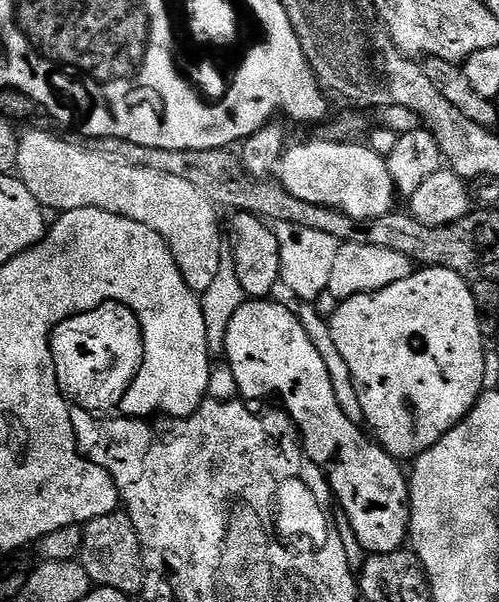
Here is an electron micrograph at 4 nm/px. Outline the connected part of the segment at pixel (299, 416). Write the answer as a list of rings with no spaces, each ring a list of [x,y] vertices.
[[[247,300],[243,302],[240,308],[236,308],[236,316],[232,316],[232,324],[228,324],[228,336],[226,337],[226,356],[225,361],[232,368],[232,372],[236,372],[236,384],[238,385],[239,395],[243,399],[250,398],[266,398],[269,394],[279,394],[282,397],[285,413],[289,414],[294,425],[298,428],[298,433],[302,440],[302,449],[305,450],[307,458],[316,463],[324,472],[326,483],[330,485],[330,493],[333,501],[342,505],[342,510],[346,513],[346,518],[350,521],[350,526],[354,529],[354,538],[360,545],[366,549],[367,555],[372,554],[391,554],[397,550],[403,549],[407,545],[408,535],[410,532],[410,488],[408,485],[407,475],[402,474],[399,459],[392,457],[384,449],[378,445],[377,441],[359,423],[348,420],[348,416],[344,416],[344,408],[340,408],[339,402],[336,401],[336,392],[332,392],[332,380],[328,376],[328,368],[324,364],[324,360],[320,360],[320,352],[316,352],[316,348],[312,344],[312,340],[308,340],[308,332],[304,332],[304,324],[300,324],[297,313],[293,309],[289,310],[286,306],[281,306],[275,300]]]

